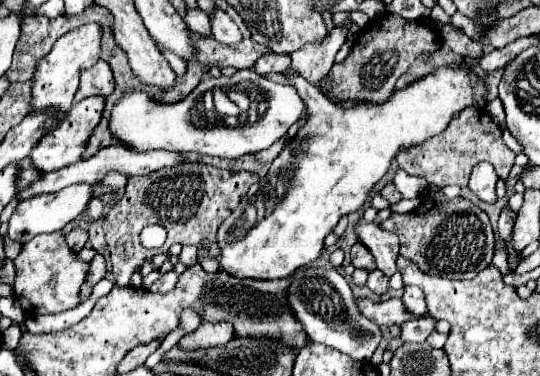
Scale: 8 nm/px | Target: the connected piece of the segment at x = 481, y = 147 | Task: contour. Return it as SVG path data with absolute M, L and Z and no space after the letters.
M482 108L462 110L460 116L454 118L442 134L432 136L420 146L404 150L396 156L396 162L400 164L402 170L406 170L408 174L416 174L424 178L428 184L436 186L448 186L448 184L466 186L472 168L482 160L490 162L496 168L498 176L504 180L514 164L514 152L502 142L500 128L490 120L488 112Z

